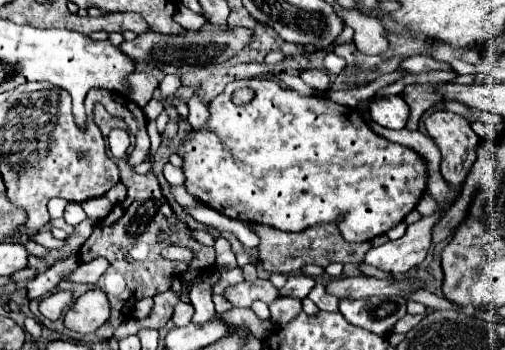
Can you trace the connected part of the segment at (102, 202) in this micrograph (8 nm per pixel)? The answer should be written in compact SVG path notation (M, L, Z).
M94 197L94 199L88 199L88 201L84 201L82 203L82 209L86 211L86 215L96 223L96 221L100 221L106 213L110 213L110 207L114 207L110 201L108 201L108 197Z

